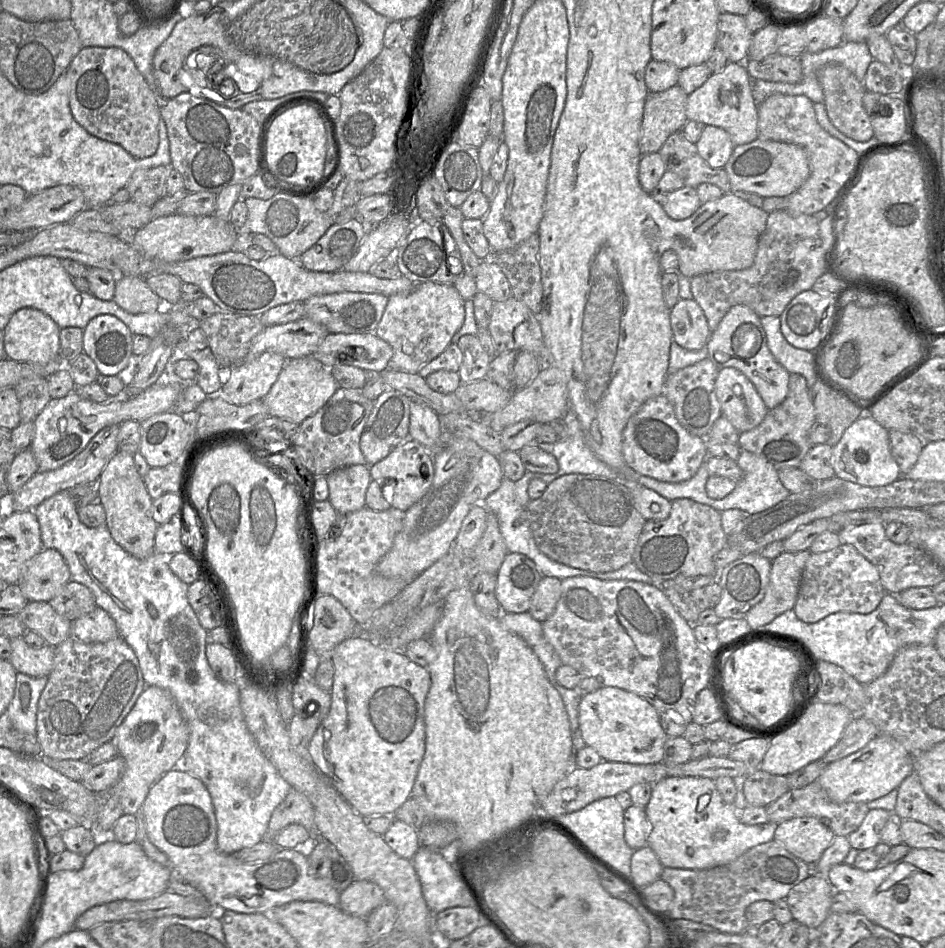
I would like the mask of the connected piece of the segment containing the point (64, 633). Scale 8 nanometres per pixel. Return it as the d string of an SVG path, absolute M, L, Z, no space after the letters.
M28 602L17 616L27 631L38 633L47 645L55 647L71 636L71 621L58 614L48 602Z

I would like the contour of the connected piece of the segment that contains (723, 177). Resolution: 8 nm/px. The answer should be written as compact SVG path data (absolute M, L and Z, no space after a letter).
M682 130L671 134L659 150L666 170L681 177L686 186L697 188L702 183L731 192L728 174L724 168L712 168L699 155L696 144L690 142Z

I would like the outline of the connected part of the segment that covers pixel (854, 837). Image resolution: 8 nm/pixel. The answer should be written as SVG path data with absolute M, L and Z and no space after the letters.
M883 809L870 810L858 829L847 836L851 847L859 851L872 850L881 842L880 833L892 815Z

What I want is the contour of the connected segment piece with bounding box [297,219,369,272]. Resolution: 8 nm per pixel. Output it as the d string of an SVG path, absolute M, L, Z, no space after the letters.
M359 219L332 224L325 234L297 260L309 271L342 270L368 233L369 228Z

